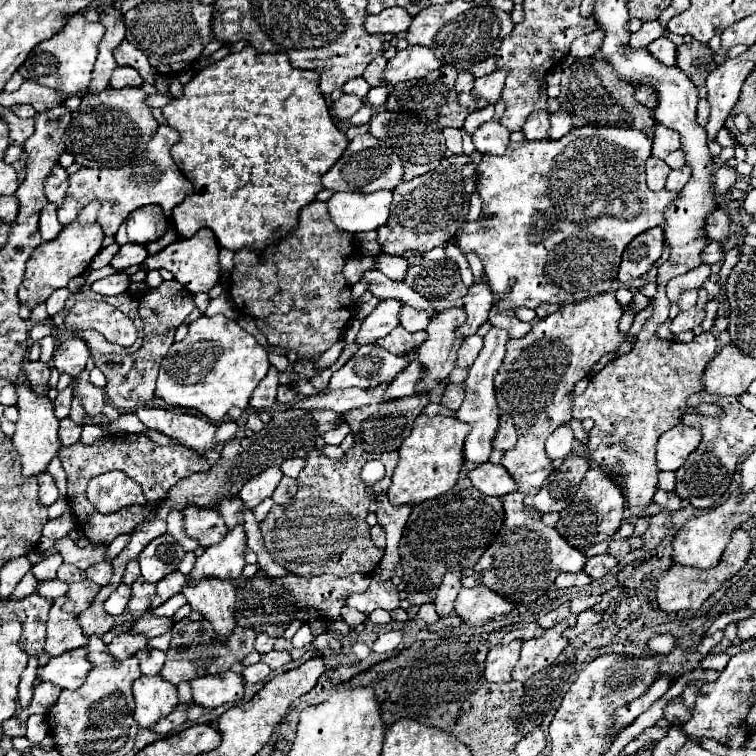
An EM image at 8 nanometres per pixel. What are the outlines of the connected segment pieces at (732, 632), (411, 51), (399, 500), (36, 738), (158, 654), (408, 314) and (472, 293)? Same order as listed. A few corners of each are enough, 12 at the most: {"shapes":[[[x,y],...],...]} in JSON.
{"shapes":[[[729,624],[723,640],[711,652],[723,652],[731,644],[741,644],[735,624]],[[407,46],[387,62],[395,86],[425,78],[439,62],[427,46]],[[415,418],[399,448],[389,502],[449,492],[471,426]],[[29,716],[27,738],[31,746],[49,734],[45,716]],[[143,648],[135,654],[141,672],[147,676],[159,674],[165,652]],[[403,306],[399,320],[409,332],[425,330],[431,314]],[[487,278],[475,282],[463,298],[467,320],[455,336],[465,340],[487,322],[495,298]]]}

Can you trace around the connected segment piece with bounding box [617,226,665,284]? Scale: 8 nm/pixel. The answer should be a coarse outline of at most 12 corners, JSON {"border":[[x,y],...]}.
{"border":[[661,226],[635,236],[617,280],[631,284],[663,254]]}

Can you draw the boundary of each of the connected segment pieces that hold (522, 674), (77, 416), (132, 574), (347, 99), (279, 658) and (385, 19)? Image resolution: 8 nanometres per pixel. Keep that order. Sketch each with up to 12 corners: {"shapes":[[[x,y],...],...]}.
{"shapes":[[[567,620],[525,640],[513,680],[553,664],[567,646]],[[77,398],[71,402],[69,418],[75,424],[83,426],[87,414]],[[129,562],[125,566],[123,582],[131,586],[139,574],[139,562]],[[343,94],[333,102],[333,112],[339,120],[349,120],[363,100]],[[289,652],[263,654],[263,660],[271,670],[291,662]],[[403,8],[367,16],[371,34],[401,34],[411,16]]]}

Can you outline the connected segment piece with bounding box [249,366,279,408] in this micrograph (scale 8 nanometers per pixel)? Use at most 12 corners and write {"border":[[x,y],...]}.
{"border":[[271,366],[255,388],[249,404],[269,408],[273,404],[279,370]]}

